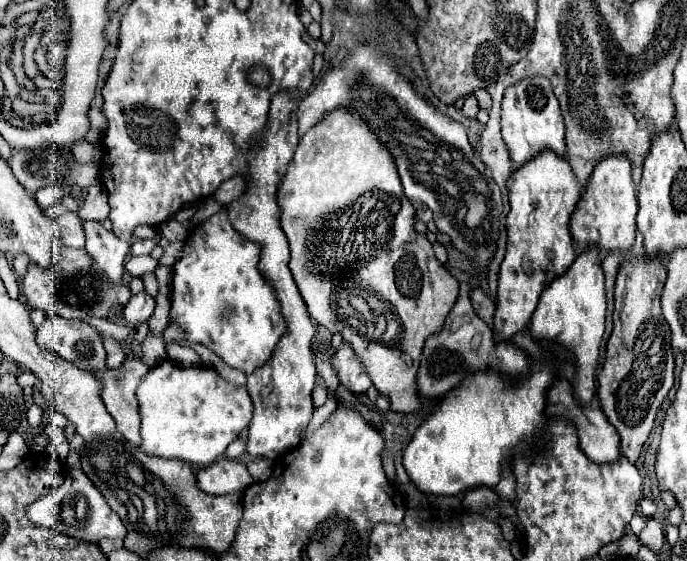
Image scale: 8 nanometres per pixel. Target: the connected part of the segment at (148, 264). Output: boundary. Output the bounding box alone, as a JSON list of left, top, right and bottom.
[125,256,157,276]

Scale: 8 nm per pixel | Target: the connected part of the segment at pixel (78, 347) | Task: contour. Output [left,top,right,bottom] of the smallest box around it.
[37,316,105,372]

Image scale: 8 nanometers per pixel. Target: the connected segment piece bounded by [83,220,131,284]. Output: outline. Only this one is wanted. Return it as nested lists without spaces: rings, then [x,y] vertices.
[[[83,220],[83,230],[85,230],[85,250],[91,254],[95,260],[97,268],[105,274],[105,278],[111,284],[117,284],[123,276],[123,262],[129,252],[127,240],[115,238],[113,232],[105,230],[101,222],[95,220]]]

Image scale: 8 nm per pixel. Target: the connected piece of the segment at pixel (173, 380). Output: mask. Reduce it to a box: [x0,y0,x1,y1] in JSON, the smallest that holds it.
[137,360,253,466]

